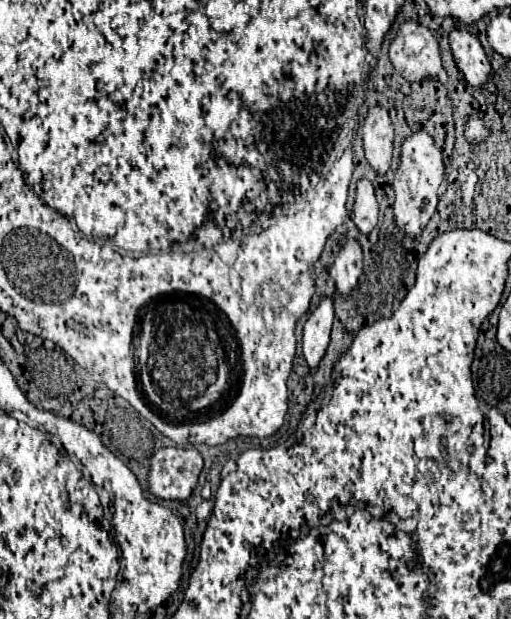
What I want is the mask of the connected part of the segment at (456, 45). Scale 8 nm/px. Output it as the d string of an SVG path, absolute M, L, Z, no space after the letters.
M453 28L449 34L449 44L453 58L457 62L457 68L461 70L465 82L473 88L479 88L487 82L487 76L491 72L489 58L485 56L485 50L479 42L479 38L463 28Z

